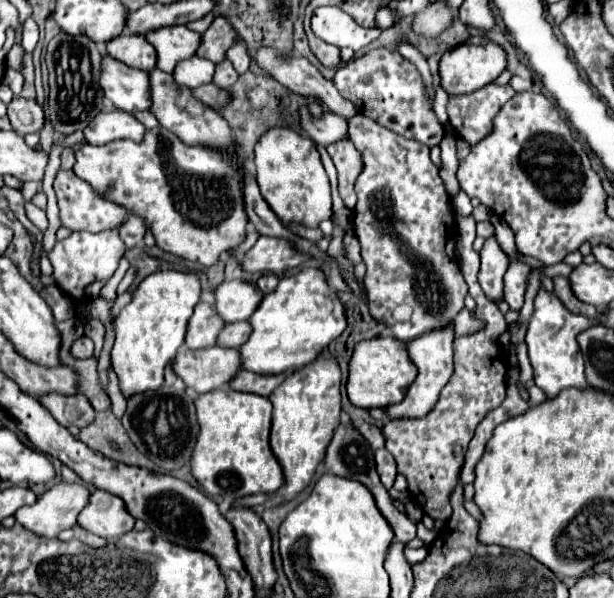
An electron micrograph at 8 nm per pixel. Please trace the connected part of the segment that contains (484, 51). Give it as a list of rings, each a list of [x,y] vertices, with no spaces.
[[[484,38],[478,40],[468,40],[448,52],[444,52],[442,60],[440,60],[440,84],[448,94],[460,96],[460,94],[472,94],[476,90],[480,90],[482,86],[494,82],[506,68],[506,52]]]

